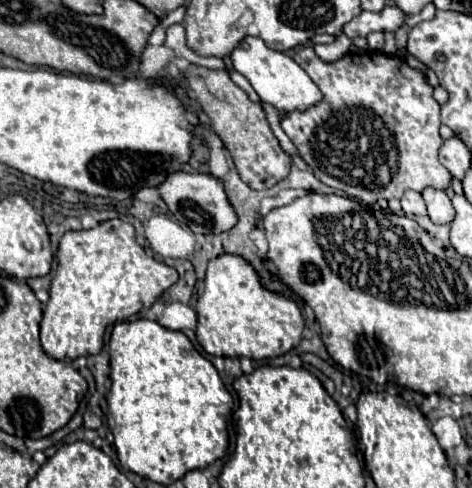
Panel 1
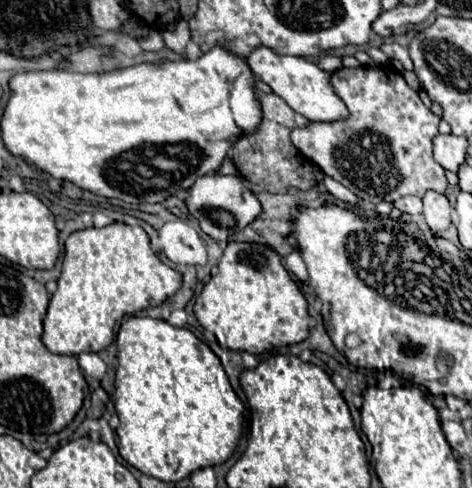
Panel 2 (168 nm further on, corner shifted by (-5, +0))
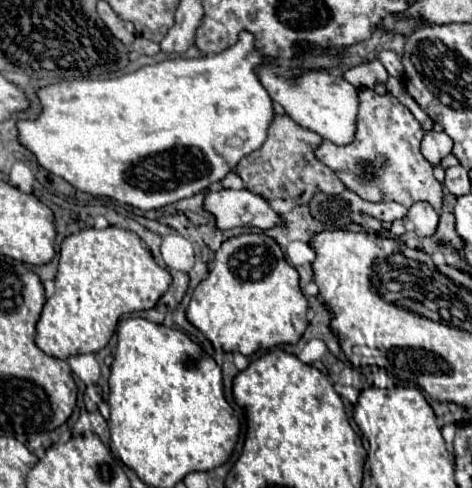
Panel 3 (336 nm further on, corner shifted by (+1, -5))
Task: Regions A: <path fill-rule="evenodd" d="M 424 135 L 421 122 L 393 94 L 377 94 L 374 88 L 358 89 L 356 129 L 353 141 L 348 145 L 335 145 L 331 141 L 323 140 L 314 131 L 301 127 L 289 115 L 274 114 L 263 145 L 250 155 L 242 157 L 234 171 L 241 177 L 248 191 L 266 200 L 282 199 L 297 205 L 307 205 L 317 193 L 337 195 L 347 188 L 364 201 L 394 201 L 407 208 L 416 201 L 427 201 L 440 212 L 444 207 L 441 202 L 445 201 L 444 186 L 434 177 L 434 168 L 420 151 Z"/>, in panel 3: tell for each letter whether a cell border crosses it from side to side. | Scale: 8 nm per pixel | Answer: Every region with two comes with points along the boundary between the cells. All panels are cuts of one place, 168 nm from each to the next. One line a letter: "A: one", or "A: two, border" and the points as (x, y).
A: two, border (324, 140), (313, 150), (313, 155), (327, 166), (345, 187)

